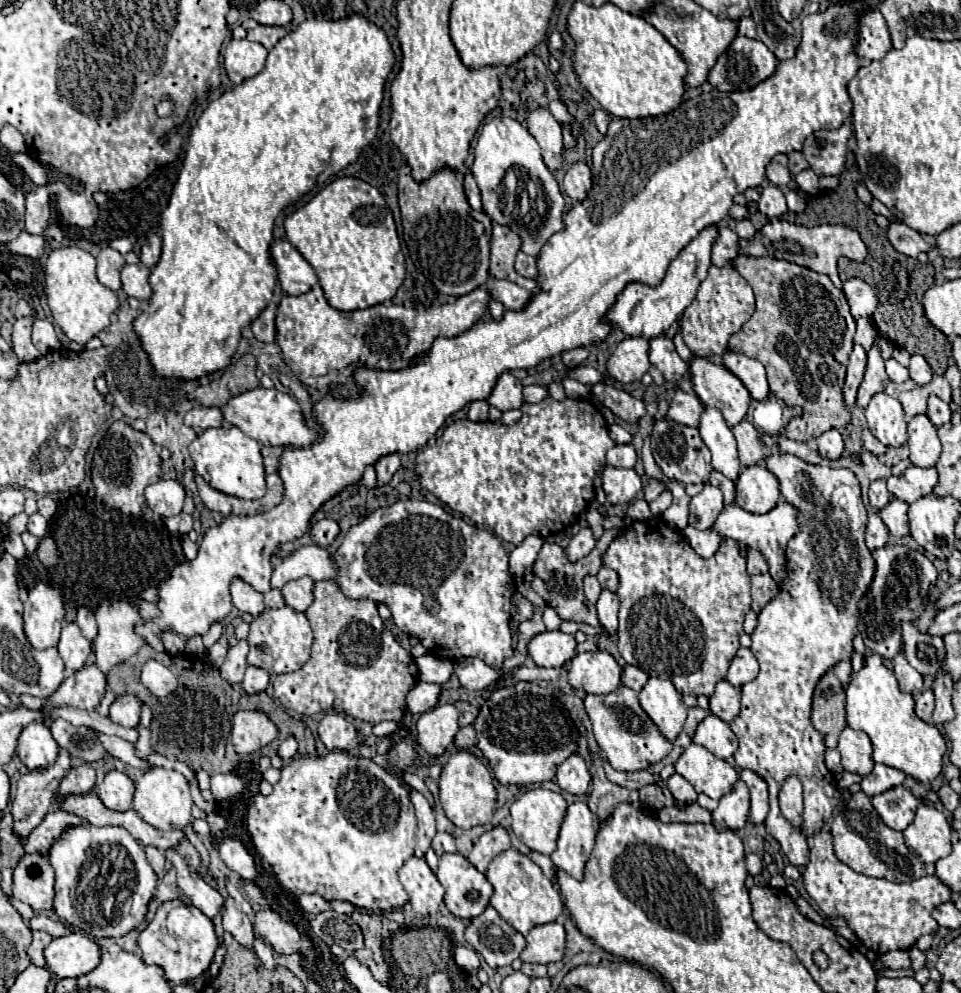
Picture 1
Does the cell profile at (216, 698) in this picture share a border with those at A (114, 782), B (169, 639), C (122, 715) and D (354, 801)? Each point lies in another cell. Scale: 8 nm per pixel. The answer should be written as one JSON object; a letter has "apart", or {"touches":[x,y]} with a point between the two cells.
{"A":"apart","B":{"touches":[174,655]},"C":{"touches":[131,694]},"D":"apart"}

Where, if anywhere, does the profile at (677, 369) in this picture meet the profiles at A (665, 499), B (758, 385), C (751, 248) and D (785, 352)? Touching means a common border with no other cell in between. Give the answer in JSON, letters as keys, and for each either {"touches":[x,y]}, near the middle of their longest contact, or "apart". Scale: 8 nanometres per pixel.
{"A":"apart","B":"apart","C":"apart","D":"apart"}

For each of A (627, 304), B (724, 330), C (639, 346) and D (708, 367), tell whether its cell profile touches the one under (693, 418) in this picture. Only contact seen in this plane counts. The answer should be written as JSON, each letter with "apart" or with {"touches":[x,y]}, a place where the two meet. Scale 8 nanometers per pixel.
{"A":"apart","B":"apart","C":"apart","D":{"touches":[699,399]}}

